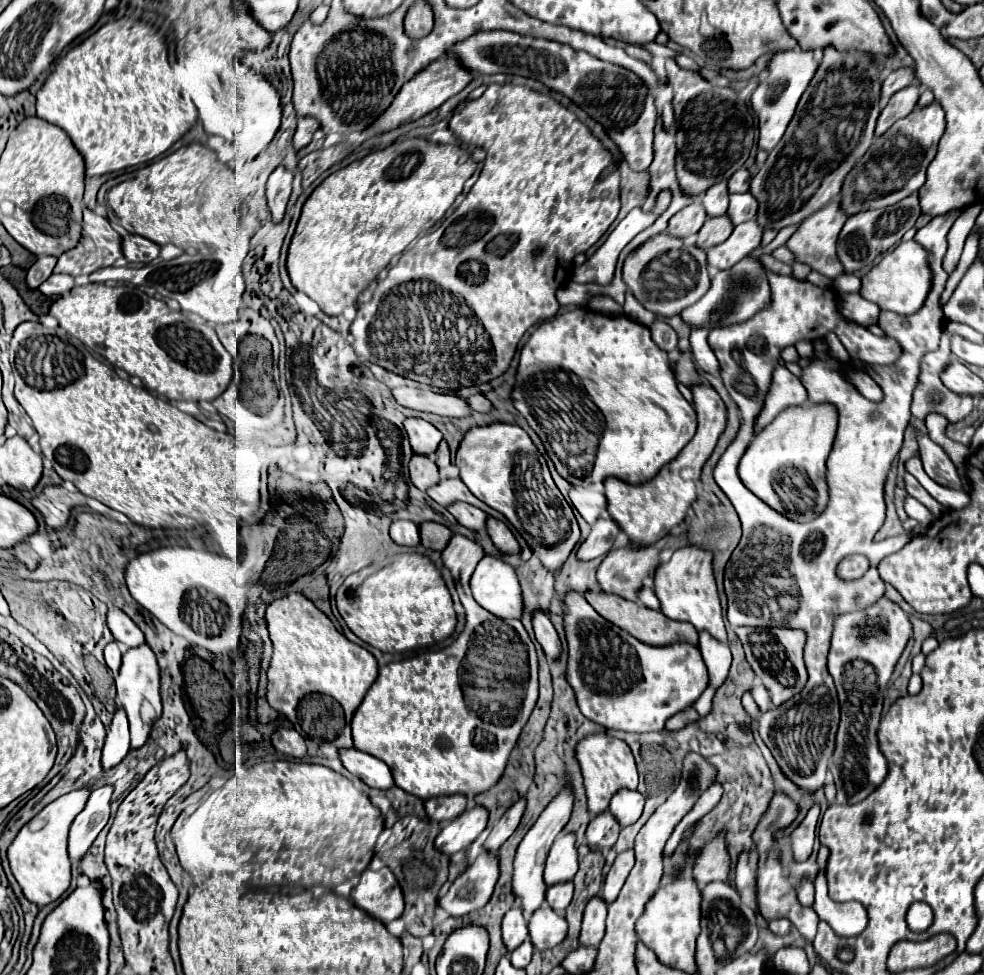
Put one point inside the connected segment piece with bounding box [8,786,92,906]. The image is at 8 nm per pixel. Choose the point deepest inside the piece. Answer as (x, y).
(38, 857)

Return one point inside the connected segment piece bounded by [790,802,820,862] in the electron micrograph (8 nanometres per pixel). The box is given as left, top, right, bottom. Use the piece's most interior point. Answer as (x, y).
(801, 843)

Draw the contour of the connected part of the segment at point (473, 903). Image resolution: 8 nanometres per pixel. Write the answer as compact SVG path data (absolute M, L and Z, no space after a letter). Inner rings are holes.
M484 850L470 868L452 882L450 890L440 898L440 906L450 916L464 916L486 906L498 882L498 862L498 854Z

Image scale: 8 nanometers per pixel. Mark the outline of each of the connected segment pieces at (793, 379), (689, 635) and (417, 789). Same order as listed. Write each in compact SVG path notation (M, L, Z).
M778 364L774 370L772 386L768 392L768 398L764 402L764 410L760 412L756 420L756 430L764 428L768 422L772 422L784 408L790 404L806 404L808 392L804 390L804 384L798 376L794 376L784 364Z
M588 592L584 594L586 600L592 604L592 608L596 612L600 612L600 616L604 616L606 620L610 620L612 624L620 626L622 630L626 630L628 634L632 634L634 638L652 644L652 646L666 646L672 642L692 642L698 644L698 632L692 624L688 622L676 622L666 618L662 612L646 608L646 606L638 606L636 602L628 602L616 594L604 594L604 592Z
M452 534L448 546L442 550L442 560L444 566L450 568L460 602L466 608L466 628L444 650L426 652L416 658L382 666L378 680L370 686L366 698L352 718L354 748L386 762L392 770L396 786L422 800L448 794L464 794L474 798L474 794L490 790L500 780L520 730L524 728L524 722L528 722L538 698L536 650L522 622L494 616L492 612L484 610L470 592L470 572L474 572L482 556L484 548L478 542L460 534Z

